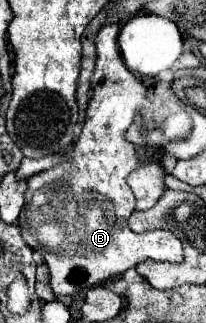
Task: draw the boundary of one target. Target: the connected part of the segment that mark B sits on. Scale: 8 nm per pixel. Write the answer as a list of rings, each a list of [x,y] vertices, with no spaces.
[[[106,23],[96,35],[96,71],[92,77],[92,97],[86,109],[86,121],[78,141],[72,145],[72,155],[66,157],[60,165],[36,173],[28,179],[28,189],[24,193],[24,209],[20,213],[20,229],[24,241],[42,253],[44,263],[50,273],[50,287],[56,295],[76,295],[88,285],[106,281],[112,275],[120,275],[130,267],[146,259],[180,263],[184,261],[180,239],[169,230],[158,228],[147,233],[134,233],[128,227],[128,217],[134,209],[134,193],[130,191],[126,177],[140,165],[138,155],[132,143],[124,139],[126,129],[146,105],[146,87],[140,79],[124,65],[120,47],[118,47],[120,23]]]

